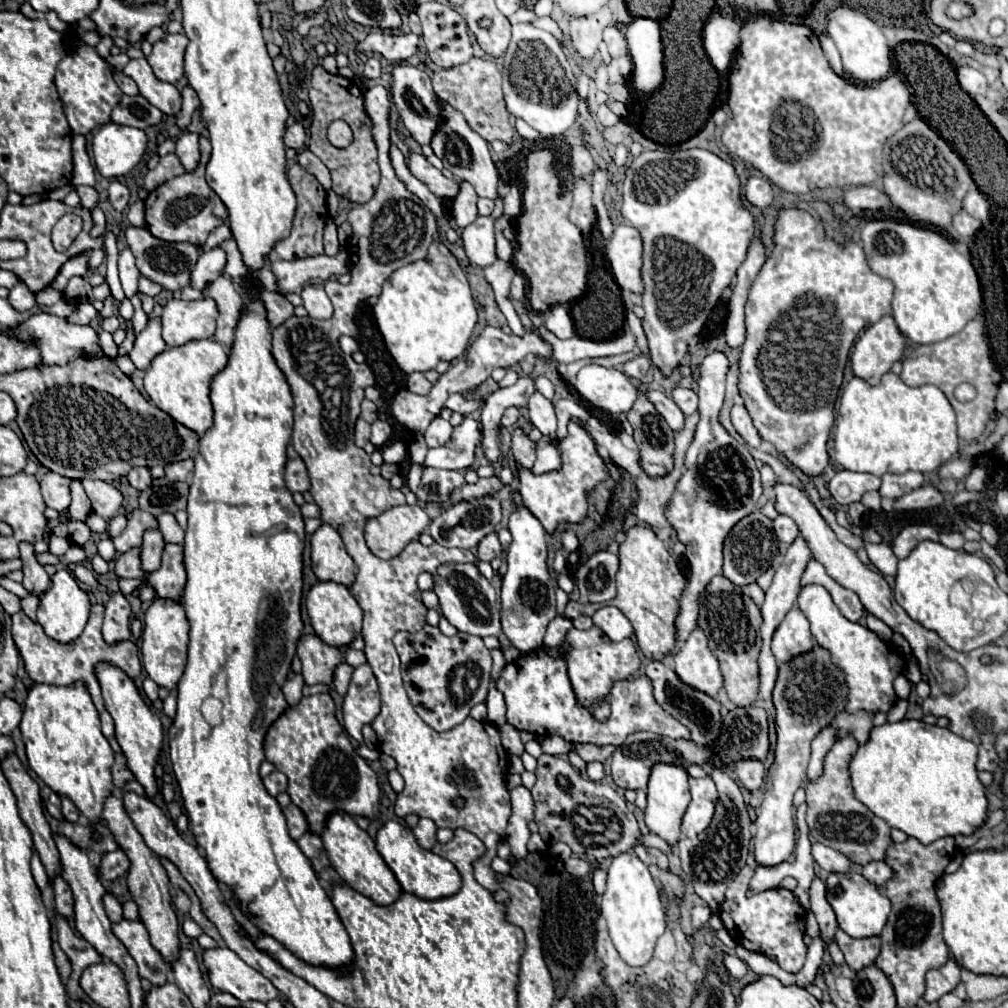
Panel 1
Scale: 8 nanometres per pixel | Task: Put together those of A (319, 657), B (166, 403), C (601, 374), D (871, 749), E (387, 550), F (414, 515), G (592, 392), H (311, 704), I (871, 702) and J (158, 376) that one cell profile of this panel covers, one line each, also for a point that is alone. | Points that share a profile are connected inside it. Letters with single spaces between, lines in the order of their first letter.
A
B J
C G
D
E F
H
I

